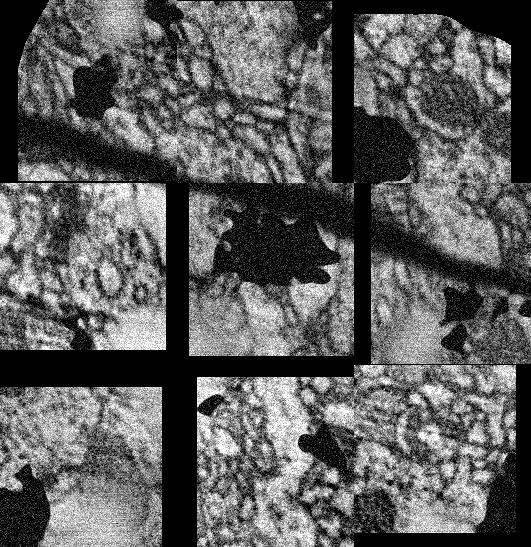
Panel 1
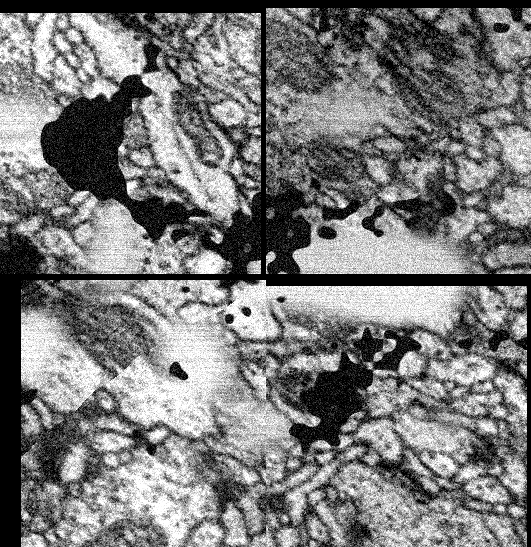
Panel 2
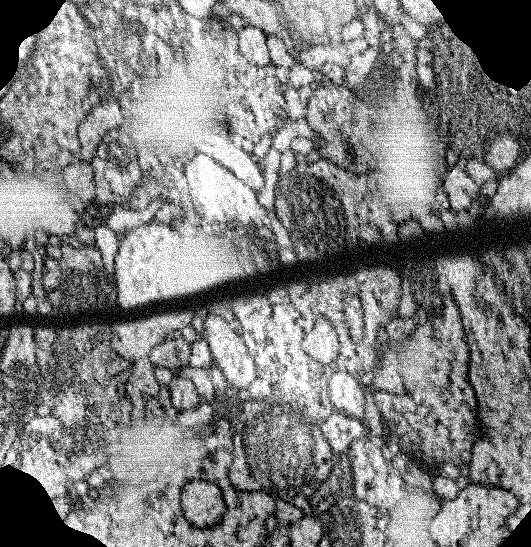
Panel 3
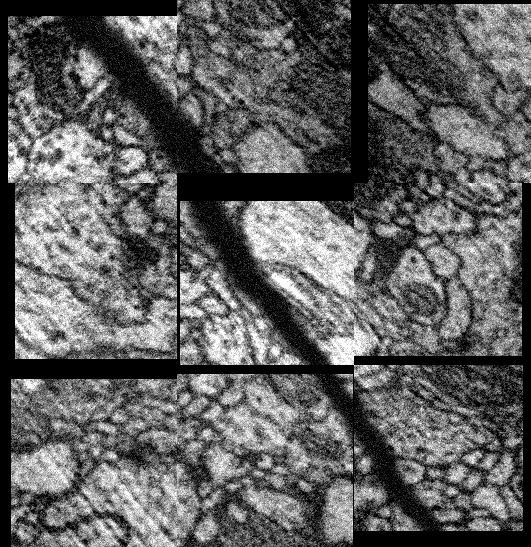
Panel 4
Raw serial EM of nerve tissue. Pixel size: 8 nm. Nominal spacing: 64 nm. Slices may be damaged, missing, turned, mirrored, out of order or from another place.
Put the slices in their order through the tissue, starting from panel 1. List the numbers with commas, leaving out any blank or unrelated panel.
1, 2, 3, 4

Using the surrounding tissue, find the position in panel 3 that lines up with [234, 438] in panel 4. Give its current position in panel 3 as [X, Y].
[437, 211]

